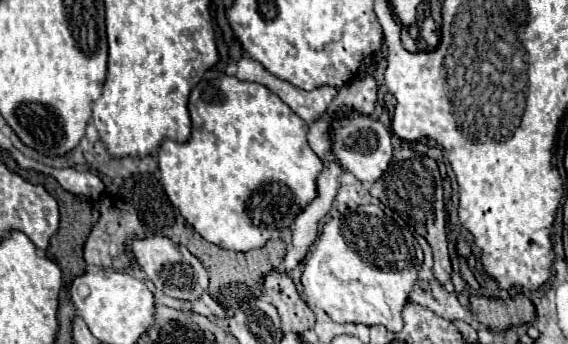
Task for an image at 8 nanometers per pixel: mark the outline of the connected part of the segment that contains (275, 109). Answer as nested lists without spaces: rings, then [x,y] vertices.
[[[222,76],[216,80],[204,80],[200,82],[192,92],[190,92],[190,102],[188,102],[188,112],[192,118],[192,138],[186,144],[178,144],[178,142],[164,142],[160,152],[158,152],[158,164],[160,164],[160,172],[162,172],[162,186],[168,194],[168,198],[174,208],[180,210],[180,214],[184,216],[184,220],[208,242],[224,248],[224,250],[236,250],[236,252],[248,252],[254,248],[262,248],[270,238],[274,238],[278,234],[278,230],[282,226],[290,226],[294,222],[296,212],[300,214],[314,198],[316,198],[316,178],[322,172],[322,160],[314,154],[314,150],[310,148],[308,140],[306,140],[306,122],[302,118],[298,118],[274,92],[270,92],[266,86],[256,84],[256,82],[244,82],[238,80],[236,76]]]

